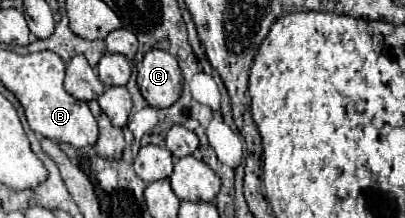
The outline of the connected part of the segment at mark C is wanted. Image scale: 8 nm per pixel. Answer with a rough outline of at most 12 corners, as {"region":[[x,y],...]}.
{"region":[[150,50],[138,64],[138,88],[152,108],[182,94],[178,60]]}

